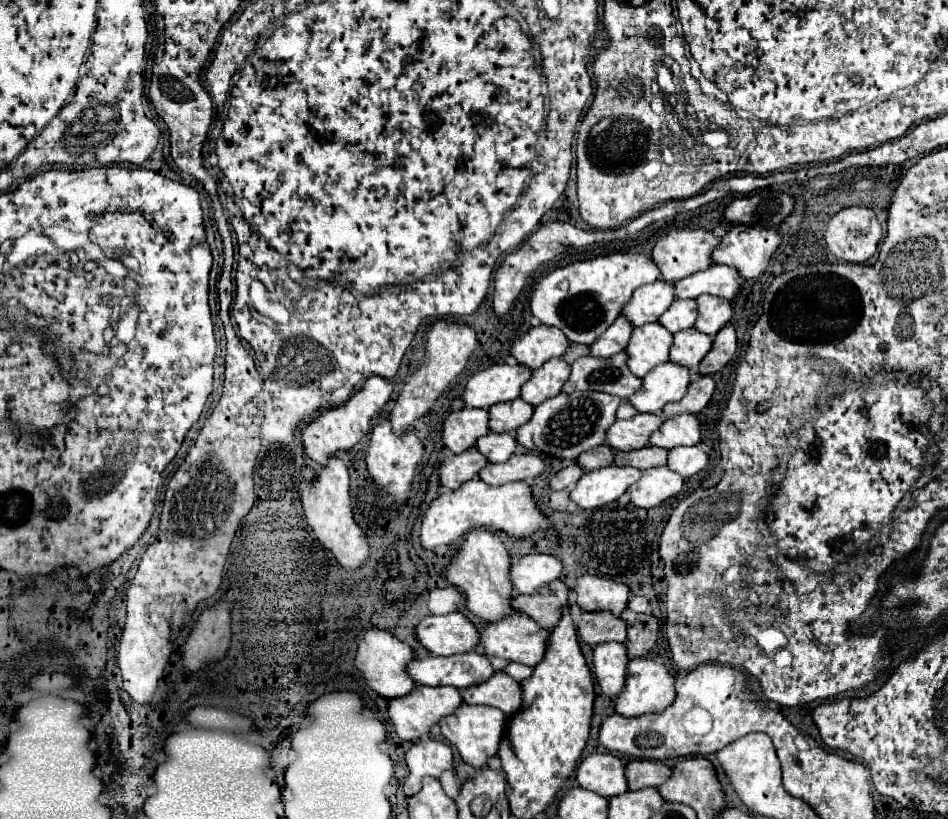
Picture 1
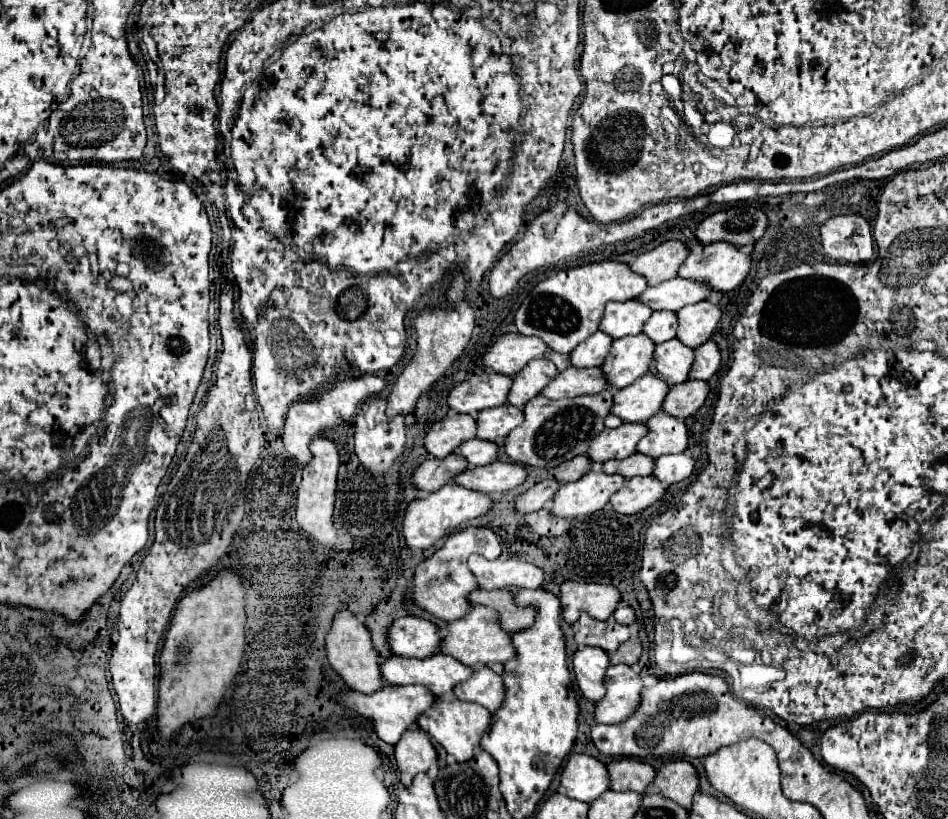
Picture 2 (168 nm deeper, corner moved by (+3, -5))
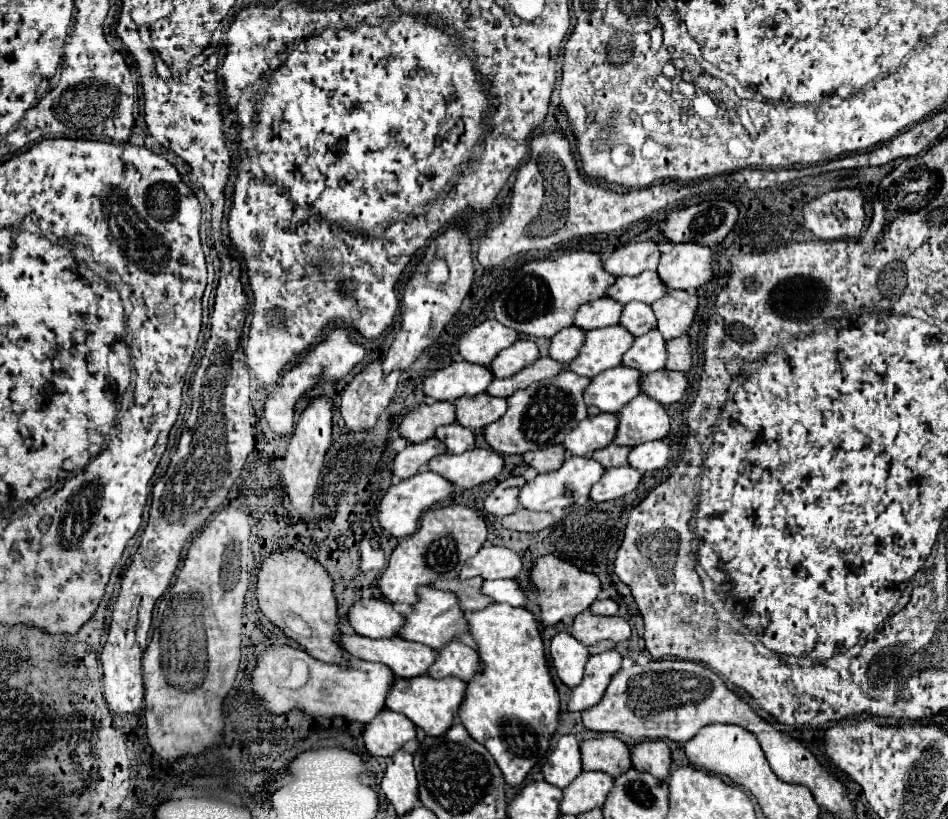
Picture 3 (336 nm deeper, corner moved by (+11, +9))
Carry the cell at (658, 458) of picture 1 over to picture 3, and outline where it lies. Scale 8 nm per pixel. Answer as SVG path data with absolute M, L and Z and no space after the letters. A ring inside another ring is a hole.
M608 444L600 450L596 450L592 454L594 460L598 460L604 468L610 468L610 466L626 466L628 464L628 452L632 448L628 446L618 446L618 444Z

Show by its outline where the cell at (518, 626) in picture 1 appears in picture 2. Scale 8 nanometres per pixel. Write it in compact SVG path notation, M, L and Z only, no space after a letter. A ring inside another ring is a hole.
M472 606L462 618L450 622L444 632L438 650L442 654L448 654L462 664L476 668L478 664L490 664L490 662L506 662L506 658L512 658L514 650L510 644L510 634L500 630L500 624L496 622L496 612L488 610L486 606Z

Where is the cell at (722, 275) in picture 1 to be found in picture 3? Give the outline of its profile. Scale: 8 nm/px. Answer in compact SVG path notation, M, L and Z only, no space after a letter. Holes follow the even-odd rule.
M652 270L642 272L638 276L620 276L608 290L608 296L622 304L628 304L632 300L654 304L666 294L668 294L668 288L664 288L664 282L660 280L658 272L652 272Z

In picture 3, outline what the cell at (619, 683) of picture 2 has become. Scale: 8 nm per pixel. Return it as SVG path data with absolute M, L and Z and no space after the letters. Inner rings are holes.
M616 650L590 656L584 670L584 680L570 694L568 710L584 712L596 706L602 700L612 676L620 670L620 666L622 666L622 656Z

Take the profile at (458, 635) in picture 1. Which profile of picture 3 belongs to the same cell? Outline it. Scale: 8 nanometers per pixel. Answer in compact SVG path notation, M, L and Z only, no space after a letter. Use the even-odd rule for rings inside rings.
M380 598L356 602L348 618L356 634L368 638L394 638L400 632L400 624L404 624L404 614L396 612L390 602Z

